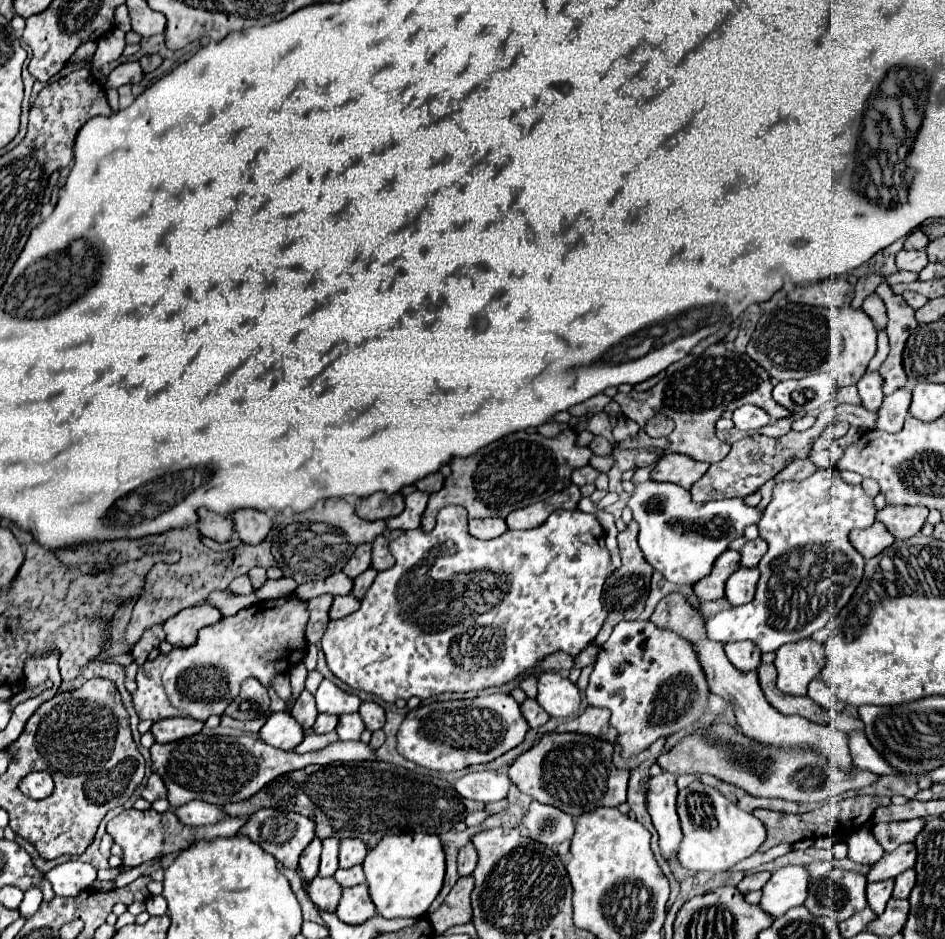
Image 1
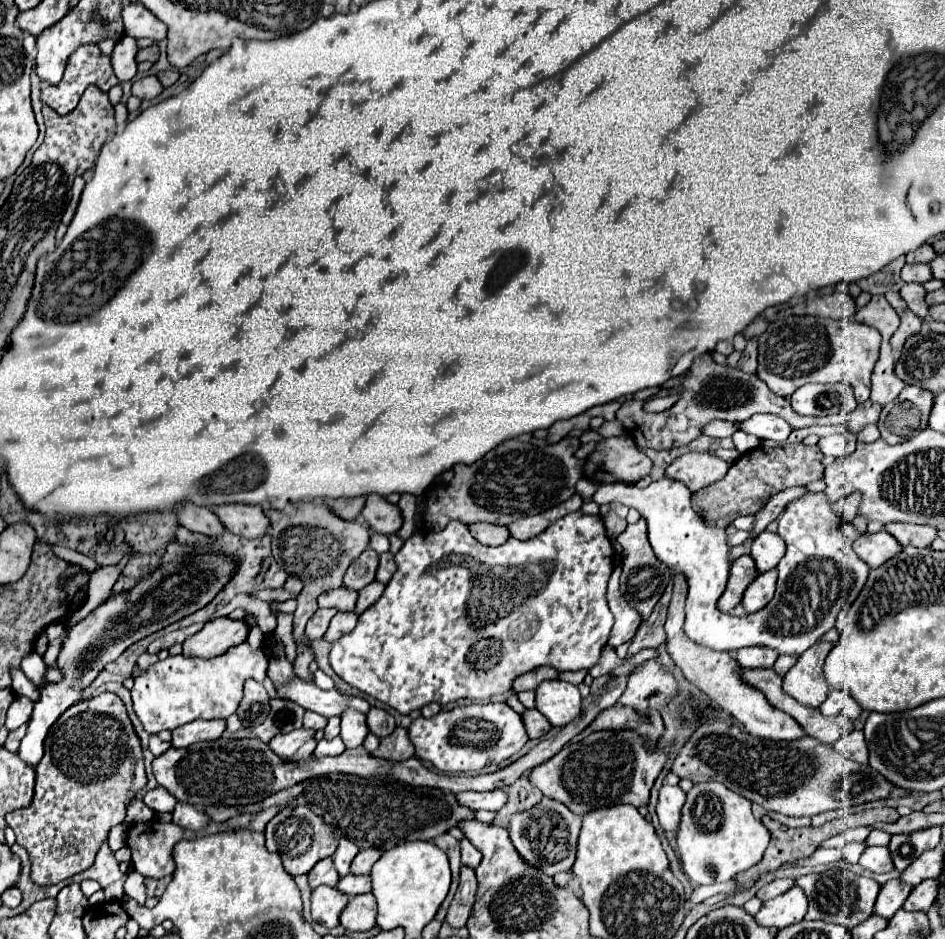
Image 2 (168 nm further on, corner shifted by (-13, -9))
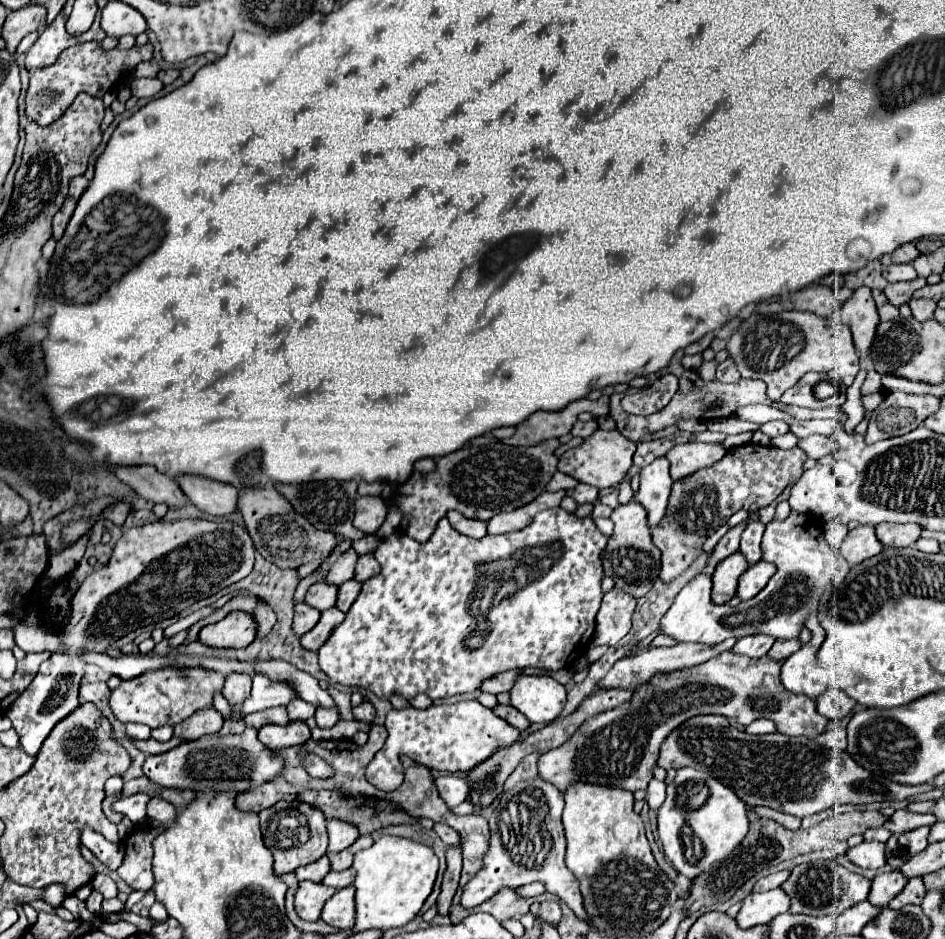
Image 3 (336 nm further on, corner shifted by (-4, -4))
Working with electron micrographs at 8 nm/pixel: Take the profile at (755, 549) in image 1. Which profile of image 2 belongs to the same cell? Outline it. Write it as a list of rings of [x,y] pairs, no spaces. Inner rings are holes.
[[[763,531],[761,535],[757,535],[751,547],[751,557],[755,559],[757,571],[765,573],[769,569],[775,569],[783,557],[783,551],[785,551],[785,543],[777,533]]]

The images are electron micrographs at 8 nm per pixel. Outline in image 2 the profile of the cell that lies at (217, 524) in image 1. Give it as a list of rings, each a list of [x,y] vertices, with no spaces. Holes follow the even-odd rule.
[[[187,503],[177,511],[177,517],[181,525],[193,533],[203,533],[209,537],[219,537],[225,533],[225,527],[223,523],[219,523],[219,517],[207,507],[195,507]]]

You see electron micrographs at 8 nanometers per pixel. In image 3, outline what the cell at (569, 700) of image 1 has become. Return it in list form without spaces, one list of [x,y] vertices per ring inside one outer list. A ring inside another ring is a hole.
[[[518,676],[510,688],[510,706],[530,722],[554,722],[566,702],[566,690],[550,676]]]

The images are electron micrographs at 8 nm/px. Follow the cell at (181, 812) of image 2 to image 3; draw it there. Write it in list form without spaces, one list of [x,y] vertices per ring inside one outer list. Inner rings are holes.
[[[154,796],[154,798],[150,798],[150,806],[146,808],[146,816],[160,822],[160,824],[168,824],[174,820],[176,808],[170,802],[166,802],[164,798]]]

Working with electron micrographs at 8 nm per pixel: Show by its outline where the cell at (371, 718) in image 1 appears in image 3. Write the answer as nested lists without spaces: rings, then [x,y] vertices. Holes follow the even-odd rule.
[[[364,700],[364,702],[358,704],[358,706],[354,706],[352,712],[354,712],[356,720],[366,722],[366,724],[372,724],[372,720],[374,720],[374,716],[376,716],[376,708],[374,708],[368,700]]]

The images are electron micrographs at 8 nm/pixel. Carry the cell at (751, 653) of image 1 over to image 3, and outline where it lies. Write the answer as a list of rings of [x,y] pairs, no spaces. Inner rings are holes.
[[[752,634],[752,636],[744,636],[742,640],[738,640],[732,650],[748,658],[762,658],[768,654],[772,644],[774,644],[774,638],[768,638],[766,634]]]

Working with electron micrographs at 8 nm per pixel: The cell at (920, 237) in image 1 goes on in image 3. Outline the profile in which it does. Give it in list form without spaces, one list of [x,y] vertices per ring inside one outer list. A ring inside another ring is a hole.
[[[904,244],[904,246],[900,246],[898,250],[894,250],[890,256],[892,256],[892,262],[902,264],[902,262],[912,262],[912,260],[916,260],[918,254],[920,254],[920,252],[918,252],[918,248],[916,248],[914,244]]]

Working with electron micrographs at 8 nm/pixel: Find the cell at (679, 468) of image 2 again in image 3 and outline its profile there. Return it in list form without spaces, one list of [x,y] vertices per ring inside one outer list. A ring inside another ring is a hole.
[[[688,442],[674,446],[666,458],[670,460],[670,474],[672,480],[686,478],[700,468],[708,468],[716,464],[726,454],[724,444],[702,444],[702,442]]]

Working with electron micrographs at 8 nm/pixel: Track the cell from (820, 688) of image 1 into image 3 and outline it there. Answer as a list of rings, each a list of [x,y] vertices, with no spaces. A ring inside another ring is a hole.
[[[830,686],[824,694],[820,694],[816,702],[818,702],[818,712],[824,718],[834,720],[834,722],[842,720],[856,706],[856,702],[850,696],[846,696],[842,690],[838,690],[834,686]]]

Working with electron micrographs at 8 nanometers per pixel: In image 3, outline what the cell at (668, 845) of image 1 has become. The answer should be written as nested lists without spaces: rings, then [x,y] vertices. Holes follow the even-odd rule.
[[[652,778],[648,788],[646,788],[646,802],[648,802],[648,806],[658,810],[662,806],[664,798],[666,798],[666,784],[656,780],[656,778]]]

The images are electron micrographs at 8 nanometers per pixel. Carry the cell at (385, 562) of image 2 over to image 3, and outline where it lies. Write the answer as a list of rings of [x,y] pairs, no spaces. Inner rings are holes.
[[[366,554],[366,556],[360,556],[358,562],[356,562],[356,570],[354,570],[354,580],[358,582],[364,582],[372,576],[376,576],[380,572],[380,564],[376,562],[376,558],[372,554]]]

